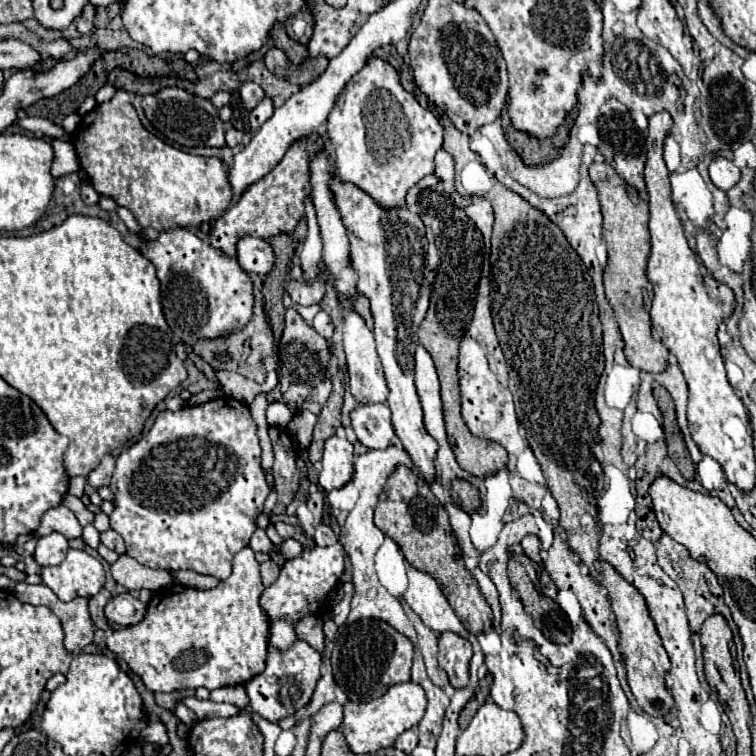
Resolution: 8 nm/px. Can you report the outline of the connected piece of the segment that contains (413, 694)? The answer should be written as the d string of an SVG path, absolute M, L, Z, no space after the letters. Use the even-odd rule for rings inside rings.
M413 682L395 684L381 698L377 698L373 702L367 702L367 704L347 702L343 706L345 718L343 718L343 724L341 724L339 730L343 732L349 748L355 754L377 752L381 748L393 746L393 742L399 734L403 734L405 730L419 724L419 720L425 714L425 702L427 702L427 698L425 698L425 690L421 690L421 686L417 686Z

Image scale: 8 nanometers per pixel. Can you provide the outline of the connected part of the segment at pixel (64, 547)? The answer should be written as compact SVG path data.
M53 532L49 536L43 536L39 538L37 542L37 548L35 548L35 562L39 566L57 566L65 560L65 554L69 550L69 544L67 544L67 538Z

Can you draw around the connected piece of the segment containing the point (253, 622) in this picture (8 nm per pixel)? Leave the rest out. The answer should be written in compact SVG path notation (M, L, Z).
M243 548L233 560L233 572L227 580L221 580L211 590L187 588L181 584L171 584L153 594L145 618L121 630L115 630L107 638L107 648L123 658L127 666L139 674L151 692L175 692L185 688L205 686L207 690L247 684L251 678L265 670L265 656L269 648L269 618L261 614L257 598L261 596L259 562L251 548Z

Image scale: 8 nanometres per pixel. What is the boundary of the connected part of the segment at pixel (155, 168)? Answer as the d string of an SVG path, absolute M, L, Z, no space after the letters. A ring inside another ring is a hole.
M117 90L109 102L95 106L89 114L81 118L73 134L73 146L77 150L81 168L87 172L89 182L93 184L97 194L109 196L119 206L131 210L131 214L143 228L153 228L161 232L173 226L201 226L219 218L231 206L233 190L227 180L227 170L223 168L223 162L219 158L205 158L181 152L161 142L157 136L149 134L141 126L139 116L131 106L129 94L125 90Z

